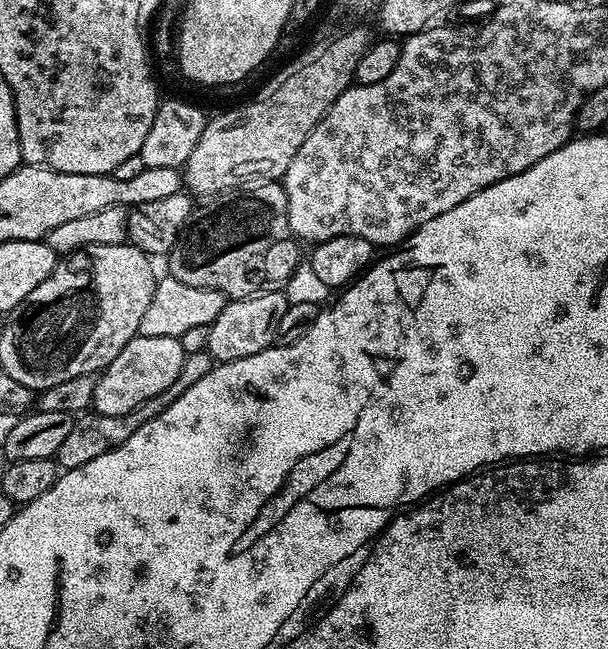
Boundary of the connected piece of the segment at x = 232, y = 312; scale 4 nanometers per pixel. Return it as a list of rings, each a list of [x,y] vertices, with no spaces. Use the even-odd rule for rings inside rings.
[[[283,291],[259,292],[257,296],[248,296],[245,300],[228,300],[222,314],[208,325],[208,347],[213,361],[225,364],[238,358],[250,358],[262,350],[276,344],[276,331],[289,302]]]

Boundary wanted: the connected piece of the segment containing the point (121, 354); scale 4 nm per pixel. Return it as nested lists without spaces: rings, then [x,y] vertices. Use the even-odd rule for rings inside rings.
[[[137,334],[122,346],[122,350],[118,350],[118,358],[110,361],[96,376],[92,408],[102,414],[130,414],[130,410],[174,386],[174,378],[182,374],[185,355],[178,336],[150,338]]]

